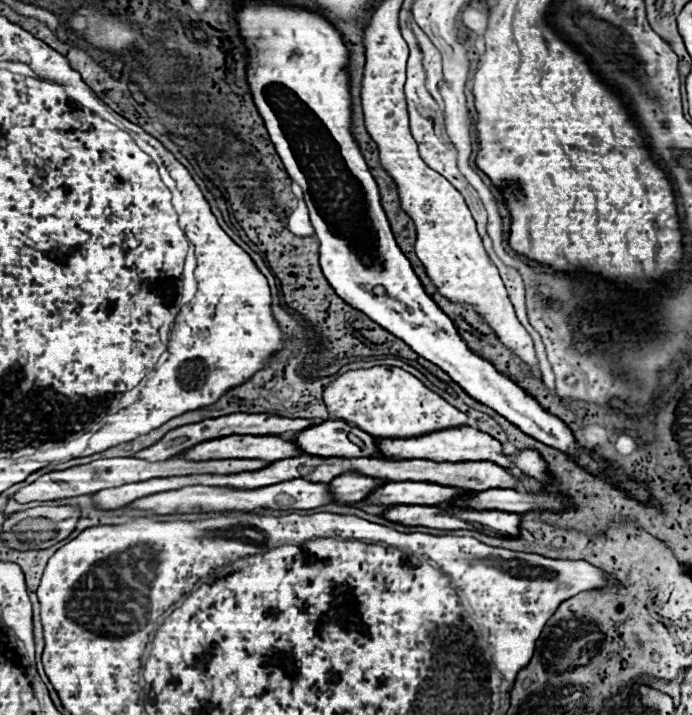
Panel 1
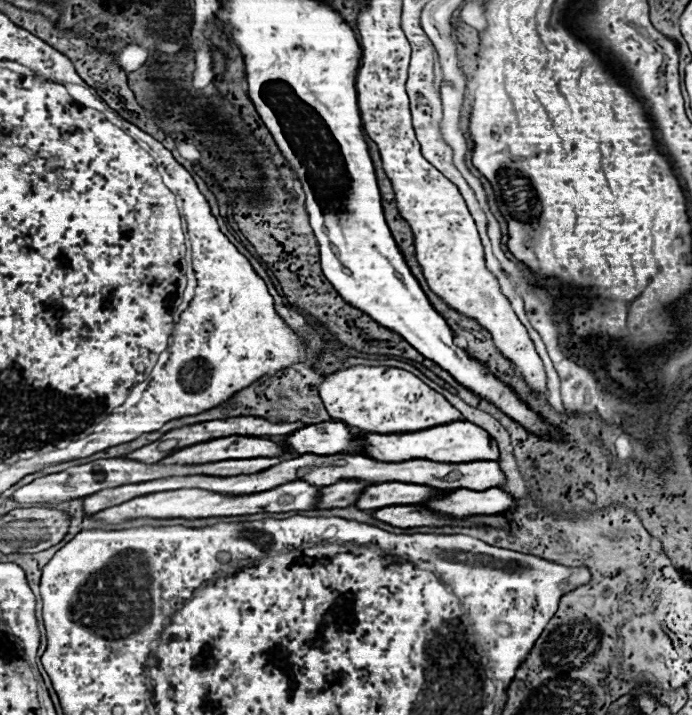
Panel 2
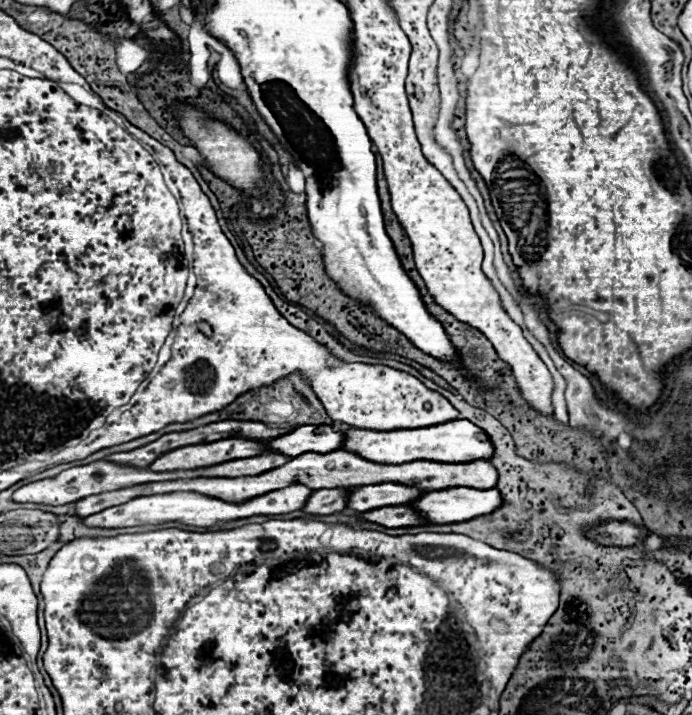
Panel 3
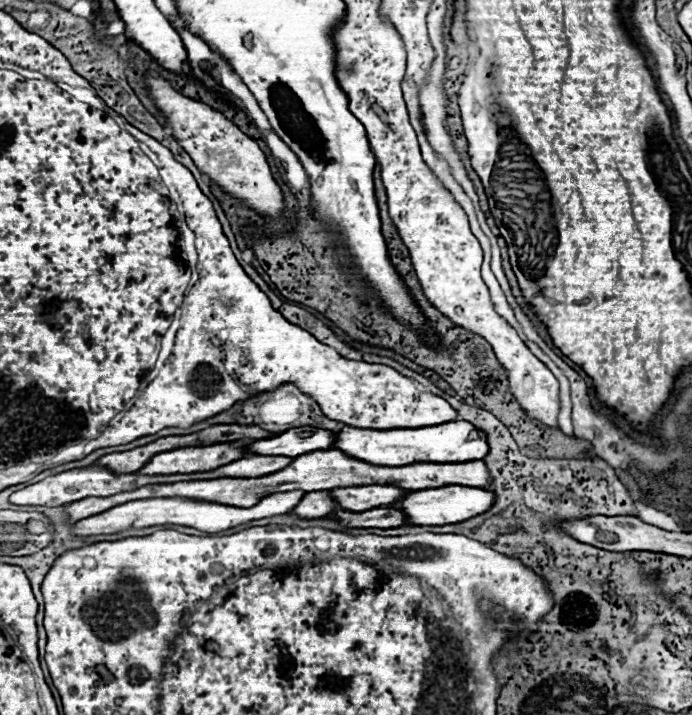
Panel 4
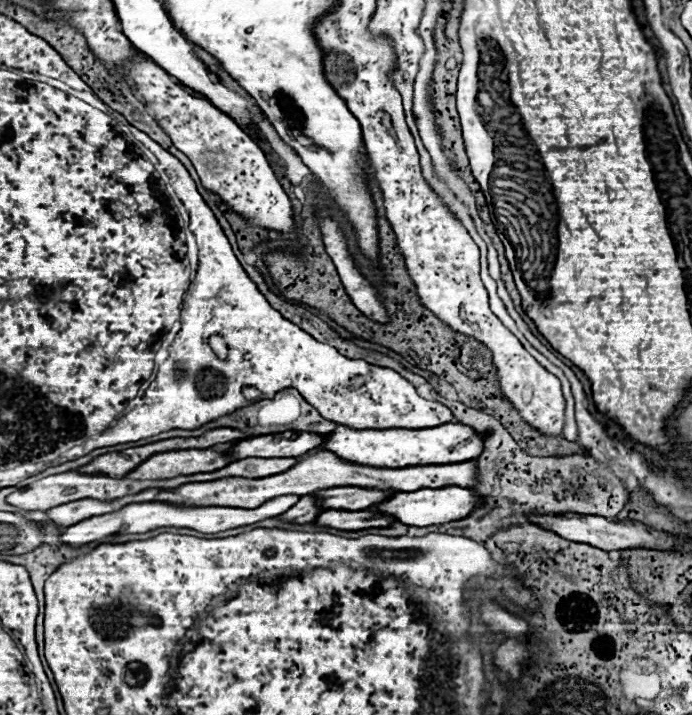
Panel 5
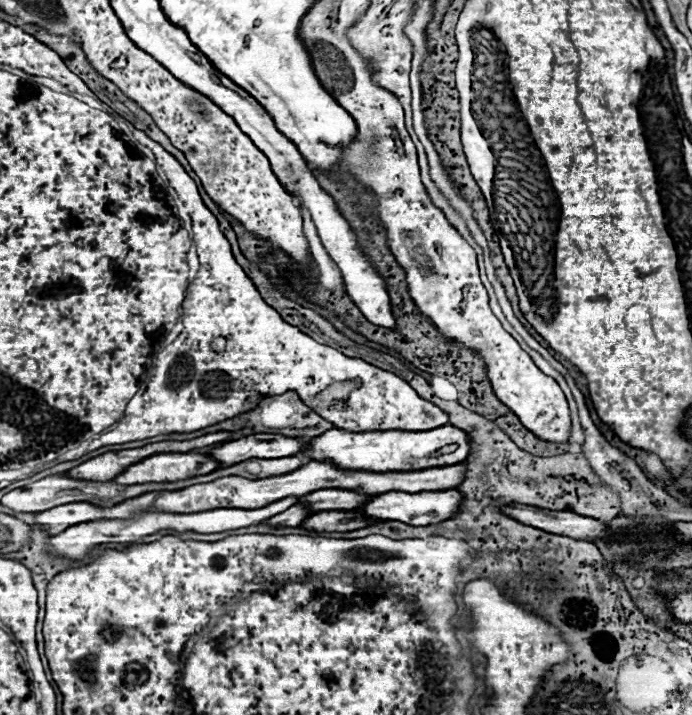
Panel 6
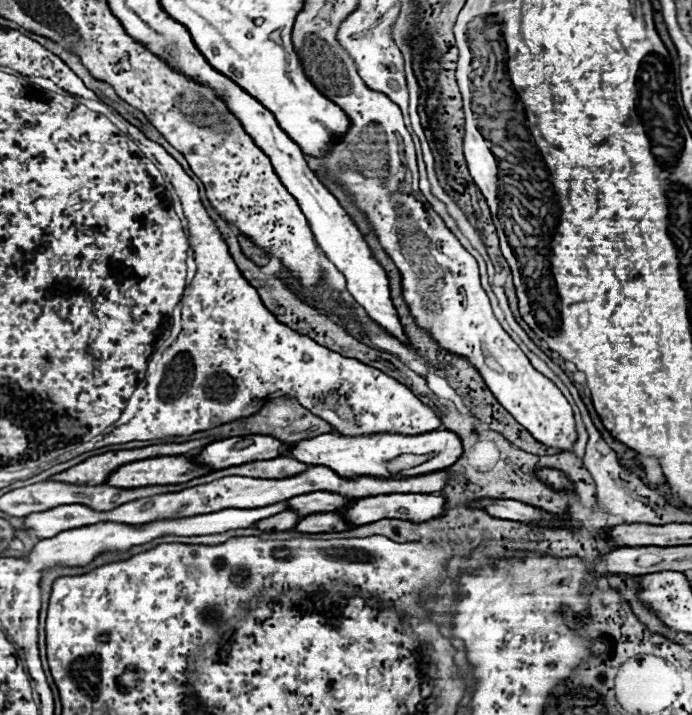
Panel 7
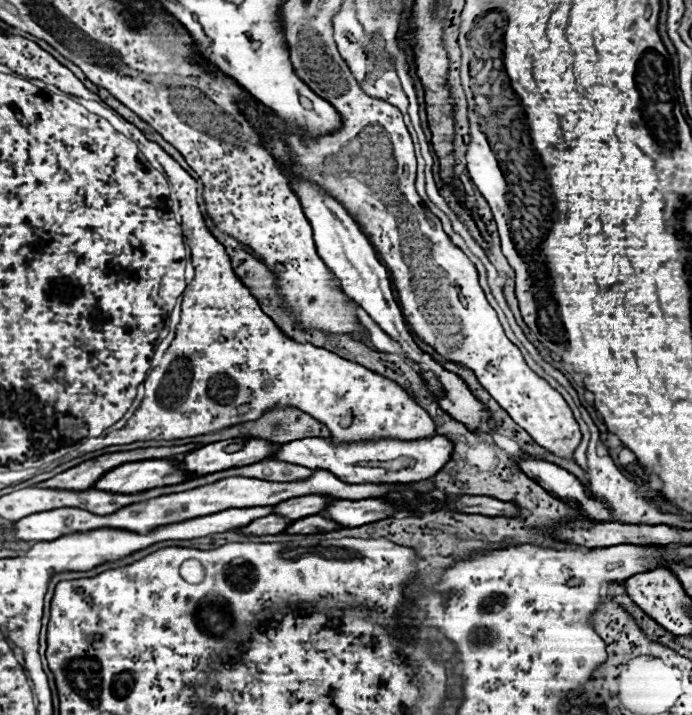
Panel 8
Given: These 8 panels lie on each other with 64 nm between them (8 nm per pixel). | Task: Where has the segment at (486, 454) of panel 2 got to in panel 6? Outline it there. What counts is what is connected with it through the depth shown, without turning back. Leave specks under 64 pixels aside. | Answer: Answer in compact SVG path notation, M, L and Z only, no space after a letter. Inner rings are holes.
M446 424L426 432L404 432L404 430L384 430L384 432L344 432L332 428L330 432L312 438L302 450L310 460L330 460L338 468L362 468L364 472L412 472L434 466L450 466L462 462L470 454L466 432Z

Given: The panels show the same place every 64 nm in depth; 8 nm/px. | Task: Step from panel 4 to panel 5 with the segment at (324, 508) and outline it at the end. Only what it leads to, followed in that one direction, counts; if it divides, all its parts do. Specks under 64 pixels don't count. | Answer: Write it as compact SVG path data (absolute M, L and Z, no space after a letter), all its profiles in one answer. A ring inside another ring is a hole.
M302 496L298 500L296 506L292 506L288 512L280 514L278 520L282 522L292 522L292 524L306 524L310 520L314 520L318 516L318 512L322 512L322 508L318 506L314 496Z

